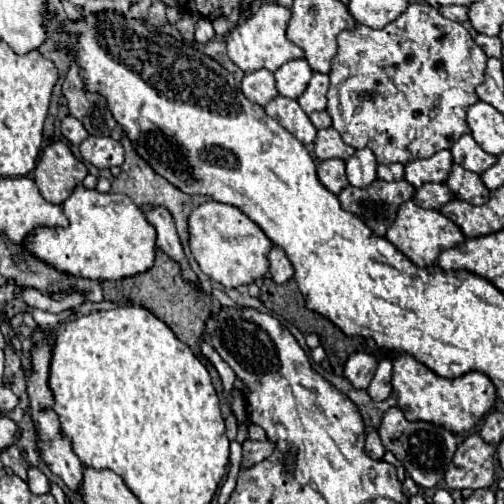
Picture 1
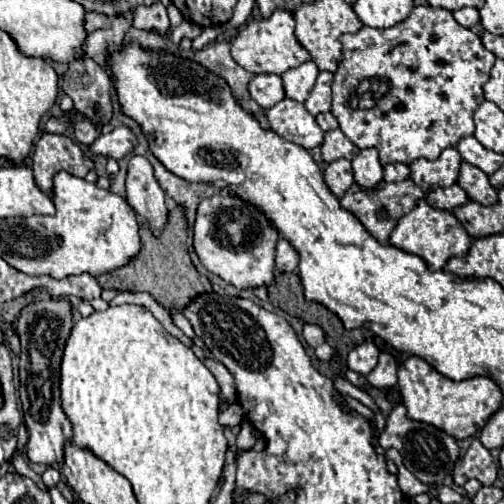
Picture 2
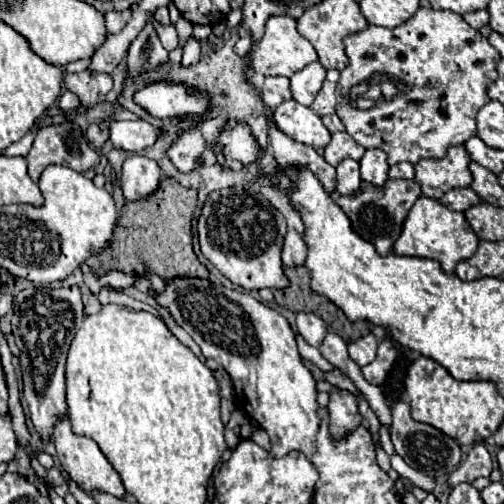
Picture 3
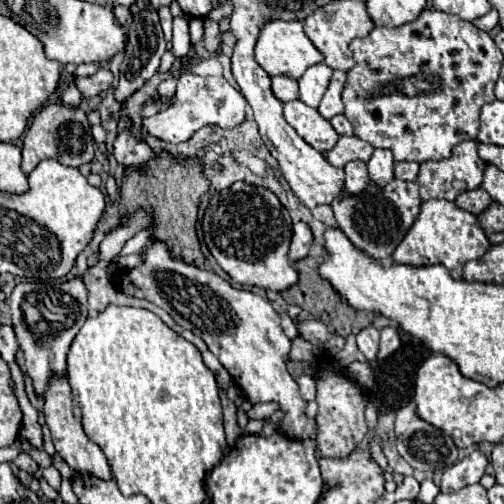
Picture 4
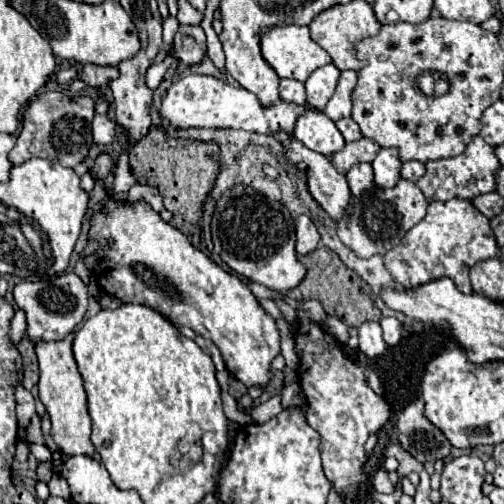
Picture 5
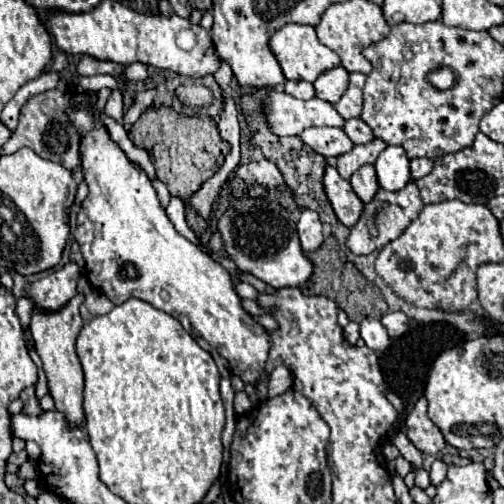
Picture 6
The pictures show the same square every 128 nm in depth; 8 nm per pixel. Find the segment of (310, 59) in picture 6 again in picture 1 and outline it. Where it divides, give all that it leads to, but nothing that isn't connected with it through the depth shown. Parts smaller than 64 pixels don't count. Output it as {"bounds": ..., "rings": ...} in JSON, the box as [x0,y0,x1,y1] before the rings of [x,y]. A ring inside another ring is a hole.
{"bounds":[226,2,304,74],"rings":[[[262,2],[260,8],[254,14],[244,18],[238,26],[234,26],[226,34],[226,46],[228,46],[230,60],[240,70],[244,70],[248,74],[248,72],[254,72],[254,70],[260,70],[260,68],[276,72],[288,60],[304,58],[302,48],[298,48],[294,42],[288,42],[288,38],[286,38],[288,20],[290,20],[290,10],[288,8],[284,8],[276,2]]]}

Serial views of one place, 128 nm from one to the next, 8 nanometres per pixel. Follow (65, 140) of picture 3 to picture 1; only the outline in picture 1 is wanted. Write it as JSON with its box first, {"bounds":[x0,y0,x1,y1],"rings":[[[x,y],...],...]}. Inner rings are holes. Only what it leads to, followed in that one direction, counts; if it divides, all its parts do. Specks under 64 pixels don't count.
{"bounds":[34,142,86,206],"rings":[[[52,142],[44,148],[36,164],[34,182],[44,200],[60,206],[72,194],[72,188],[82,184],[86,174],[84,162],[80,162],[64,142]]]}

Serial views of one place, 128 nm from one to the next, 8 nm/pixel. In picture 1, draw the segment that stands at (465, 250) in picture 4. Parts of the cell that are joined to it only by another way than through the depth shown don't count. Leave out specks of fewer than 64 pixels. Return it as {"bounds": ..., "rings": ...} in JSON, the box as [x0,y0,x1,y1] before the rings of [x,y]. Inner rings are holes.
{"bounds":[386,200,466,266],"rings":[[[412,200],[404,202],[398,210],[398,216],[394,220],[394,224],[388,228],[386,238],[404,254],[408,256],[416,266],[432,266],[436,264],[436,258],[442,250],[454,248],[458,244],[462,244],[466,238],[460,232],[460,228],[448,220],[446,216],[442,216],[438,210],[424,210],[420,206],[416,206]]]}

